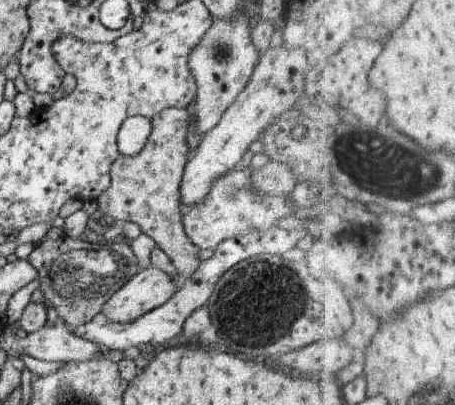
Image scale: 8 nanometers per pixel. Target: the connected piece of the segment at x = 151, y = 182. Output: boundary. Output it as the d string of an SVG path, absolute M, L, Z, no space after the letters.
M174 107L164 109L163 112L156 113L156 116L152 117L150 121L150 133L148 133L148 138L140 152L132 155L132 157L119 155L116 161L110 165L110 183L108 188L104 189L104 192L100 193L100 196L95 200L96 207L104 217L138 225L141 233L148 235L154 241L155 246L166 254L166 257L176 269L178 277L188 279L201 262L197 257L197 248L184 234L181 225L183 209L180 205L180 195L178 193L183 168L187 163L186 133L188 133L191 123L190 108L176 109Z

